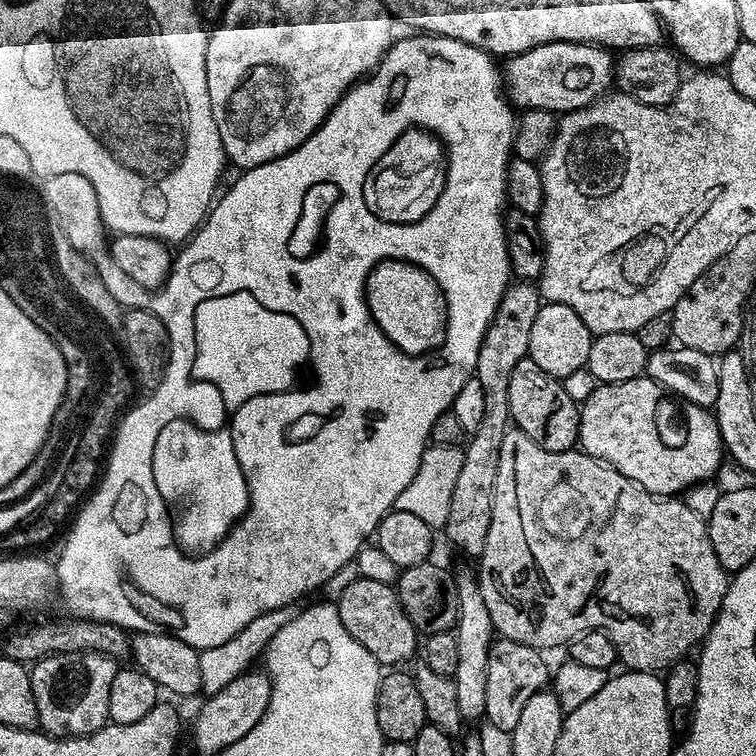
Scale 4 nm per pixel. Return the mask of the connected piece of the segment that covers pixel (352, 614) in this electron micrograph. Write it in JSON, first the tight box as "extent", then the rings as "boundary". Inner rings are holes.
{"extent":[335,578,418,666],"boundary":[[[357,578],[342,590],[340,599],[335,601],[342,626],[350,630],[350,638],[362,642],[366,650],[381,666],[400,666],[418,652],[418,631],[412,624],[406,610],[400,605],[397,589],[391,584],[370,582]],[[392,664],[392,665],[388,665]]]}

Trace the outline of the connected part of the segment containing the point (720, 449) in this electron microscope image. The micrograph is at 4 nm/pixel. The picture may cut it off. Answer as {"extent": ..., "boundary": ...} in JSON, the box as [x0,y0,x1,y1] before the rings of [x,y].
{"extent":[579,375,725,496],"boundary":[[[648,375],[634,378],[630,382],[617,384],[597,383],[596,389],[579,405],[579,447],[601,464],[616,468],[626,478],[642,486],[655,496],[671,496],[693,488],[695,484],[711,481],[720,468],[720,459],[725,459],[724,437],[720,435],[720,424],[709,409],[690,404],[669,394],[661,384]]]}

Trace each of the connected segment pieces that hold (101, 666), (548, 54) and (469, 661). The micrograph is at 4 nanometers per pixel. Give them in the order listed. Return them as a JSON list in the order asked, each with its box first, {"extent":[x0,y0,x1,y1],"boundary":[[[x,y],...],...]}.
[{"extent":[31,652,117,736],"boundary":[[[75,652],[48,656],[31,665],[32,689],[38,706],[39,727],[50,736],[93,736],[109,723],[112,711],[112,683],[117,661],[98,652]]]},{"extent":[502,42,614,114],"boundary":[[[550,42],[507,57],[502,68],[506,95],[517,109],[541,108],[557,114],[585,108],[613,87],[614,56],[598,44]]]},{"extent":[453,572,496,722],"boundary":[[[464,572],[455,577],[456,588],[459,592],[459,614],[455,627],[458,644],[458,667],[453,676],[457,690],[458,708],[465,721],[471,722],[474,718],[481,719],[485,712],[486,700],[486,667],[489,662],[489,650],[494,642],[496,631],[486,602],[480,593],[477,577]]]}]

